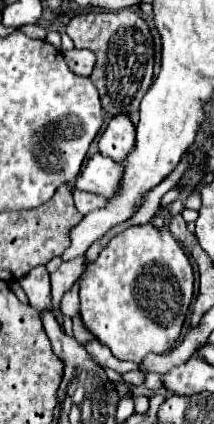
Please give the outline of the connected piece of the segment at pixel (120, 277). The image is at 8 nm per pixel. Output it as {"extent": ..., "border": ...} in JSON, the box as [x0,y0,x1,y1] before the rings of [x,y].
{"extent":[80,222,194,364],"border":[[[148,222],[142,226],[132,226],[114,236],[84,274],[80,282],[80,318],[84,326],[112,350],[116,358],[140,364],[146,354],[166,354],[176,346],[192,302],[192,294],[194,270],[184,248],[174,236],[170,236],[168,230],[158,230]]]}

